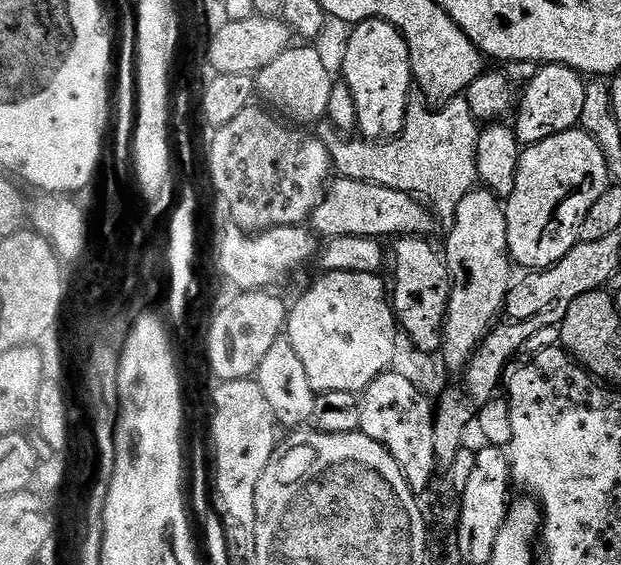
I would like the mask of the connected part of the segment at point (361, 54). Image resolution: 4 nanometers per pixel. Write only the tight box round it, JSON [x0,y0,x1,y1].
[341,19,413,141]

